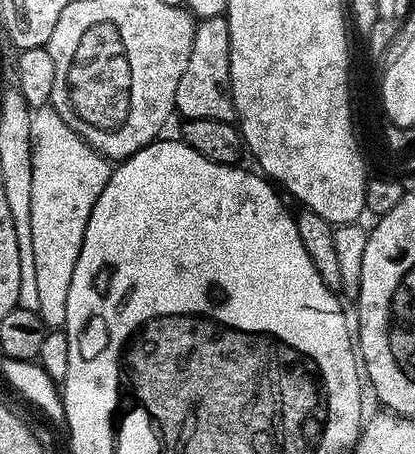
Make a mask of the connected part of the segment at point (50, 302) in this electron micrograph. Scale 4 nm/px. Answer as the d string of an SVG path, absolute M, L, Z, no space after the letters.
M52 106L34 107L31 115L31 137L35 160L35 263L37 264L37 297L44 322L55 328L67 325L65 304L69 304L69 283L77 256L81 256L83 233L89 224L97 196L105 192L113 166L80 138Z

